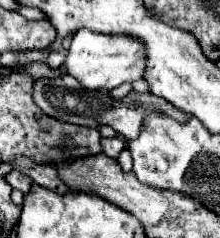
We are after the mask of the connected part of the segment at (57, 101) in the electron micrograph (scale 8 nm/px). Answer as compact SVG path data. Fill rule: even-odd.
M61 75L57 79L37 79L35 87L33 87L33 99L51 117L57 117L61 121L75 123L75 125L87 125L87 127L109 125L119 135L123 135L125 139L137 139L139 137L139 131L141 131L141 125L143 125L147 111L161 111L163 115L167 115L167 117L171 117L179 123L185 123L187 119L191 119L189 113L179 111L169 101L165 101L157 95L129 91L129 95L125 95L123 99L113 99L113 97L105 95L103 91L87 91L71 75Z

